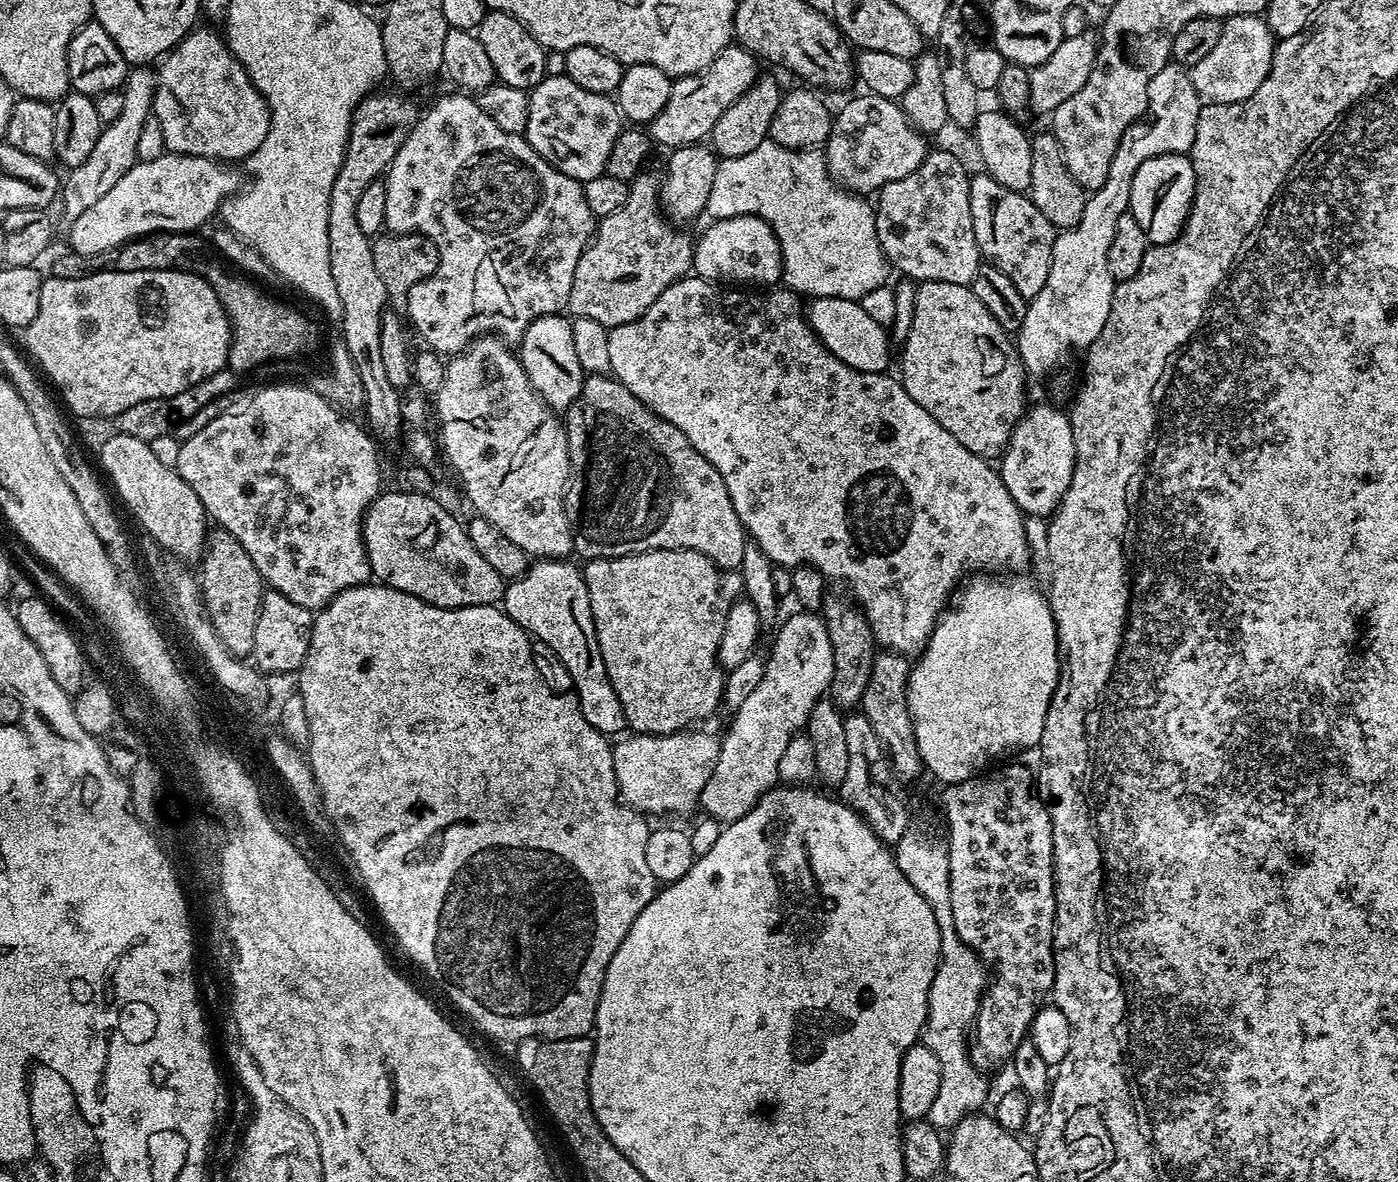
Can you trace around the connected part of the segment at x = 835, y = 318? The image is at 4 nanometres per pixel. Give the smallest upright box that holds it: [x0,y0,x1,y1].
[806,296,890,372]

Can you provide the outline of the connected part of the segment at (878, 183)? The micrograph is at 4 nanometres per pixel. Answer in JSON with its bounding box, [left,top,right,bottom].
[822,94,930,194]

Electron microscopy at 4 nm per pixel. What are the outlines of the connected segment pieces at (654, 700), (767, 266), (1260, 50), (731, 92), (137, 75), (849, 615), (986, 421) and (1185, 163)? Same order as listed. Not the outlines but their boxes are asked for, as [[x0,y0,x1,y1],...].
[[583,548,744,736],[692,216,784,286],[1190,16,1274,104],[647,46,762,150],[62,66,156,222],[820,592,878,710],[898,280,1026,458],[1128,156,1196,245]]

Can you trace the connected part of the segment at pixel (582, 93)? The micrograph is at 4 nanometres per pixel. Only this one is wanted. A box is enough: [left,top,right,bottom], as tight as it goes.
[522,75,622,182]

